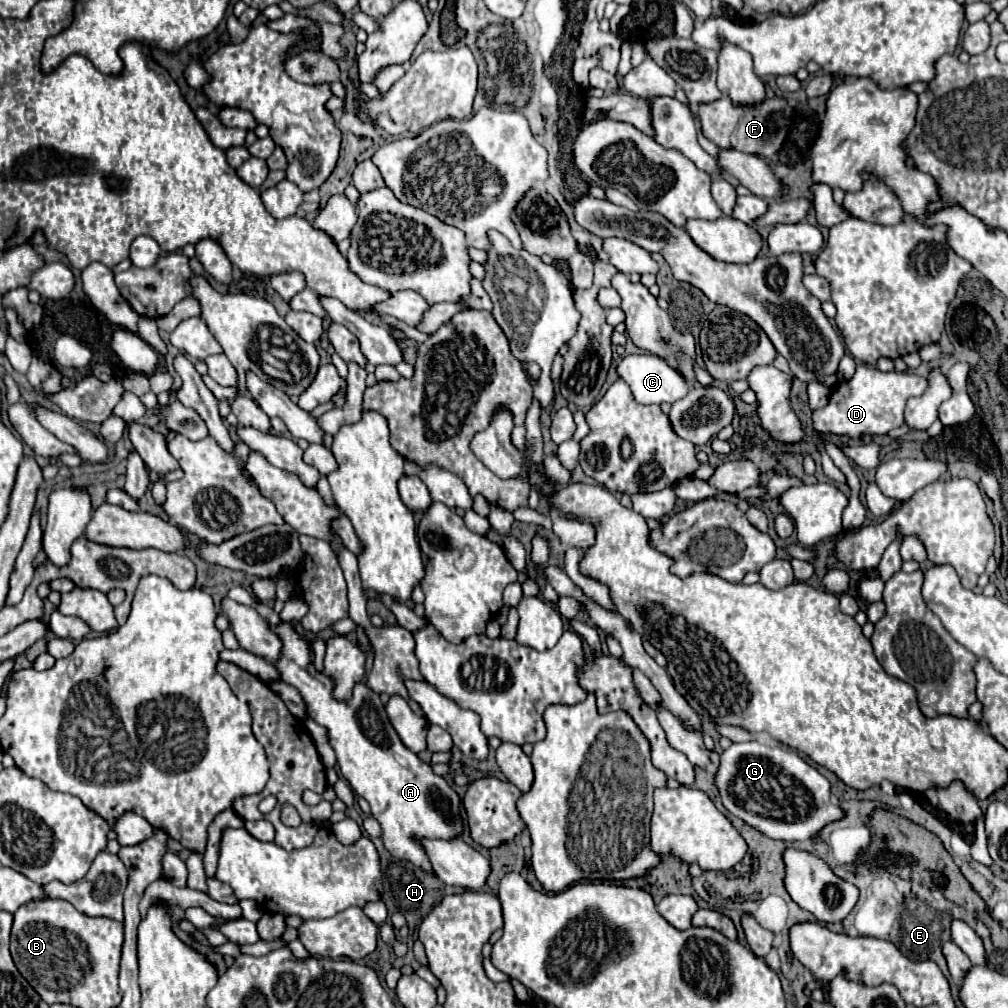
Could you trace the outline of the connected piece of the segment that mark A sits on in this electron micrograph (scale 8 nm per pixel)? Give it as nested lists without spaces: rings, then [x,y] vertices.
[[[278,623],[278,625],[270,625],[272,631],[276,631],[276,635],[282,641],[282,651],[280,651],[280,659],[276,663],[272,663],[282,681],[296,687],[306,703],[306,711],[308,717],[312,717],[318,725],[326,727],[328,731],[328,743],[332,745],[340,771],[342,775],[348,779],[348,783],[352,785],[354,793],[358,797],[364,797],[370,803],[370,811],[372,815],[378,819],[380,827],[382,827],[382,841],[384,847],[400,859],[406,859],[426,871],[432,873],[430,861],[424,853],[424,849],[420,845],[416,845],[412,841],[412,837],[428,837],[428,839],[452,839],[458,837],[462,831],[462,817],[460,817],[460,797],[456,795],[456,791],[452,791],[452,787],[446,783],[444,777],[436,775],[432,771],[432,767],[424,761],[418,759],[416,753],[412,753],[410,749],[406,749],[400,741],[400,737],[396,735],[394,727],[388,721],[388,715],[384,711],[384,705],[380,701],[380,695],[376,691],[372,691],[364,681],[356,683],[356,687],[352,689],[352,697],[348,701],[338,701],[334,699],[334,687],[336,681],[328,675],[324,675],[322,671],[318,671],[312,663],[312,651],[310,651],[310,643],[294,629],[292,623]]]

